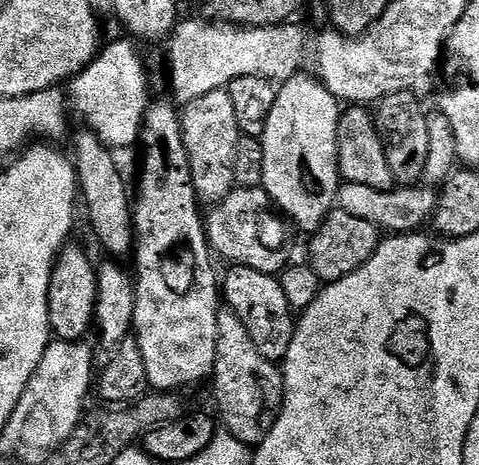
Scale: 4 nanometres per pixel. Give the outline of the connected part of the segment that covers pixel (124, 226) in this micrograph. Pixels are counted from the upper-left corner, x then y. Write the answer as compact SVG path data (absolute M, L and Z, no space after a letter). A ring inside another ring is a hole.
M89 129L74 139L72 162L74 172L78 174L78 190L81 206L86 206L86 215L90 218L90 227L98 238L98 243L107 251L107 256L129 256L134 249L134 213L132 210L132 191L126 188L126 179L114 160L115 152L101 143L98 136Z

